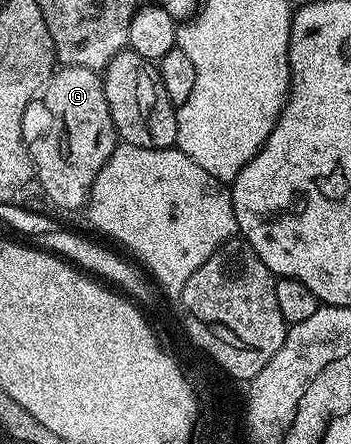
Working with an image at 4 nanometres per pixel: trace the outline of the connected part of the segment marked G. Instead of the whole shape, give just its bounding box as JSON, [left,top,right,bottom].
[32,66,120,211]

